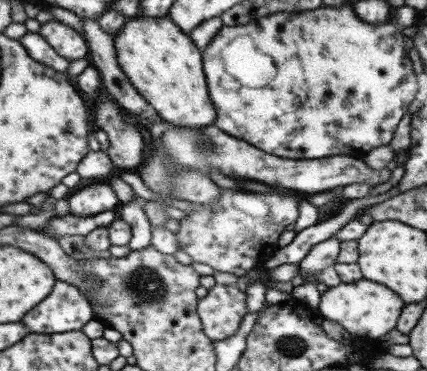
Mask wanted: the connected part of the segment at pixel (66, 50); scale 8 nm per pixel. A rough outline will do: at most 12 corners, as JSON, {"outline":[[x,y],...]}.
{"outline":[[52,19],[37,33],[68,61],[85,58],[89,49],[74,29]]}

